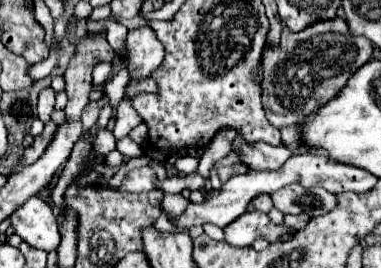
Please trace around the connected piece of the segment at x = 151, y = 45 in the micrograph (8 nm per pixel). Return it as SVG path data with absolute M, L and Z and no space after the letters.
M150 27L130 31L126 39L126 49L128 49L128 75L130 75L128 83L148 79L164 59L164 47Z

